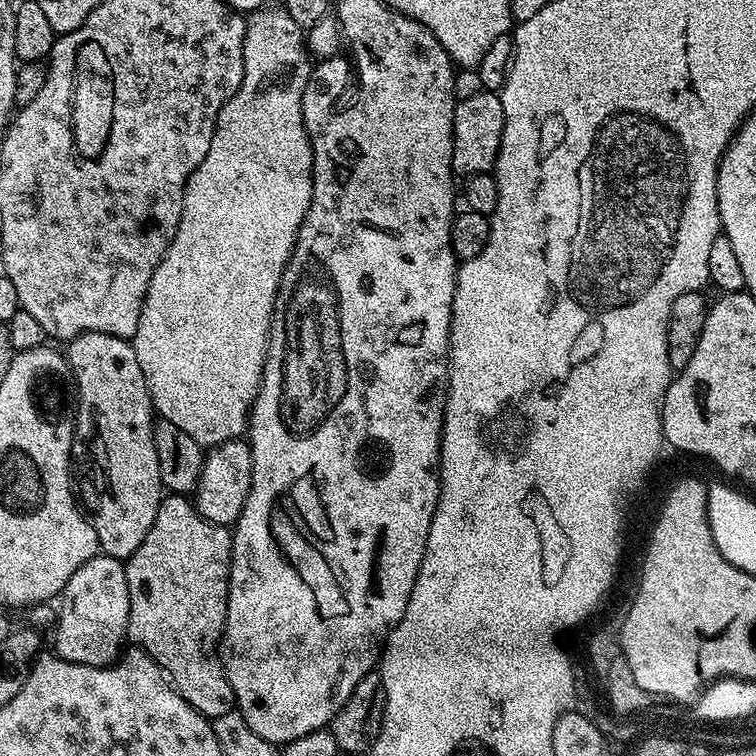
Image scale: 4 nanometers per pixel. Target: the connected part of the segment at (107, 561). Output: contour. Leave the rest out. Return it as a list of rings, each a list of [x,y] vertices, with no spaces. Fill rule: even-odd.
[[[98,554],[74,570],[74,578],[66,582],[58,600],[55,655],[95,668],[116,663],[126,644],[130,614],[130,590],[126,586],[124,566],[125,561]]]

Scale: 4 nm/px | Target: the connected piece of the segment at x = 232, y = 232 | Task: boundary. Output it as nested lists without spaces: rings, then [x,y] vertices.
[[[265,6],[247,17],[244,26],[244,73],[240,89],[222,106],[214,138],[210,142],[210,150],[206,150],[206,158],[198,162],[198,166],[186,182],[182,198],[182,218],[178,222],[178,230],[162,262],[158,262],[150,278],[150,286],[144,295],[142,314],[138,318],[138,330],[130,340],[132,348],[138,354],[138,366],[142,366],[146,386],[152,395],[152,407],[158,413],[159,419],[174,422],[174,426],[186,430],[186,434],[190,434],[190,438],[194,438],[194,442],[202,446],[215,446],[224,444],[227,440],[243,437],[248,426],[248,413],[252,410],[256,395],[260,393],[264,359],[268,356],[268,331],[272,325],[272,312],[276,309],[280,279],[284,267],[288,265],[288,259],[296,245],[296,235],[312,201],[312,143],[302,118],[302,94],[306,90],[306,82],[313,67],[305,33],[298,26],[298,22],[294,22],[294,18],[288,16],[283,7]]]

